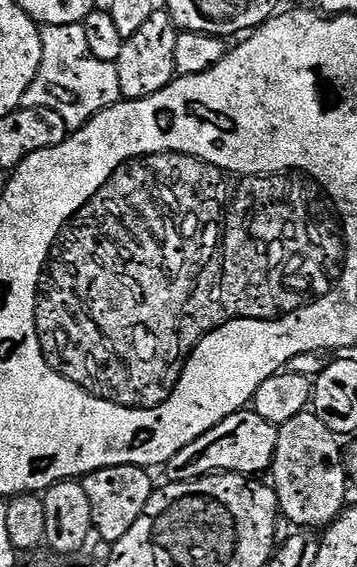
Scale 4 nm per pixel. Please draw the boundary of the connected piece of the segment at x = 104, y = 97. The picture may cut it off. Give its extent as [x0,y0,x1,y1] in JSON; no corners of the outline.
[22,23,122,129]

